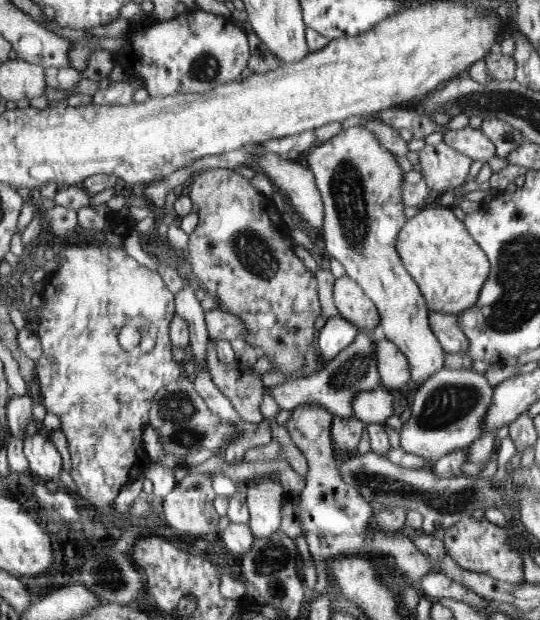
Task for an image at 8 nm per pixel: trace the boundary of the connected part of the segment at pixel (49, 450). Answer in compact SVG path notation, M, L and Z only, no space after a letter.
M41 434L25 438L24 455L30 466L30 474L42 481L60 482L62 458L49 439Z

